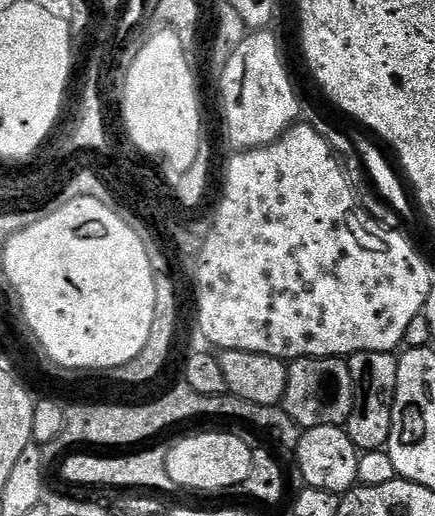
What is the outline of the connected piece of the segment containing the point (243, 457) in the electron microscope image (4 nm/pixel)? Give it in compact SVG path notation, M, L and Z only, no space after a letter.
M201 432L198 436L185 436L174 448L166 451L167 474L178 489L190 488L193 492L221 492L224 488L240 489L241 483L251 474L253 448L245 440L229 432Z

